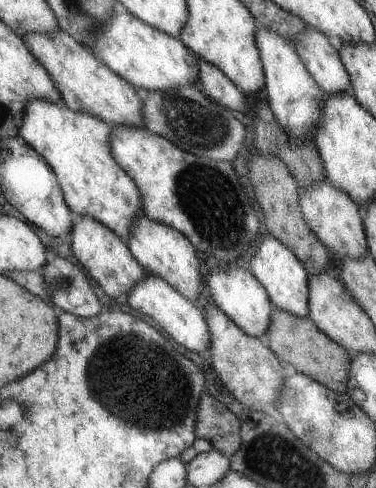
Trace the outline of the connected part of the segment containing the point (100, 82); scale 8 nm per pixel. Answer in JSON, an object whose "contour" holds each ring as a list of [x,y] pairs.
{"contour":[[[60,28],[52,34],[26,32],[21,34],[21,37],[28,50],[42,62],[48,74],[52,76],[66,106],[72,110],[84,110],[88,114],[94,114],[114,126],[124,124],[142,127],[143,102],[139,91],[96,58],[95,54],[82,42],[78,42],[72,34]]]}

